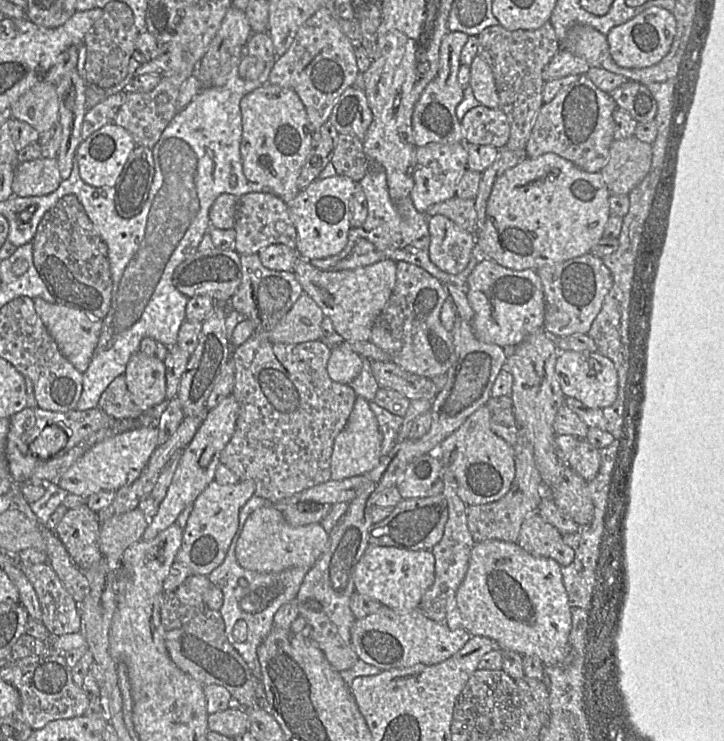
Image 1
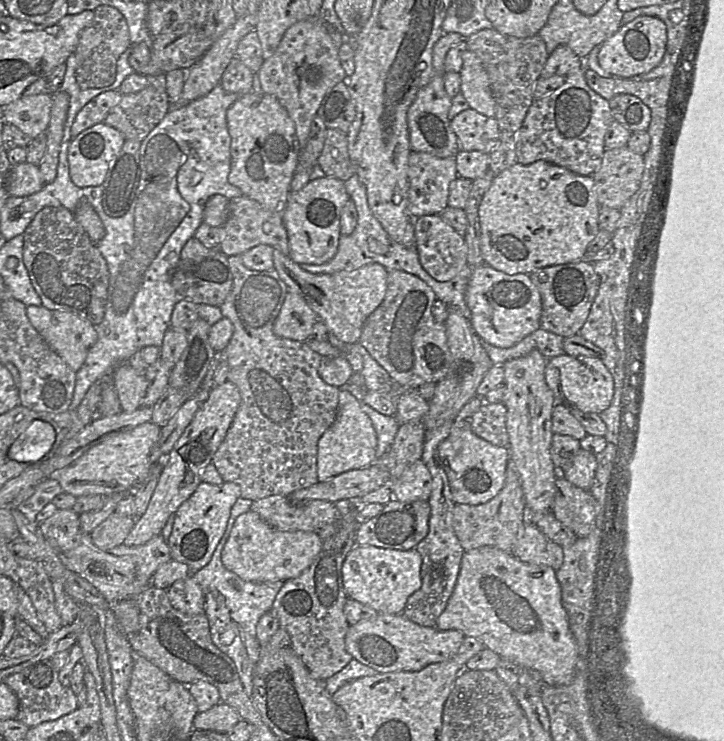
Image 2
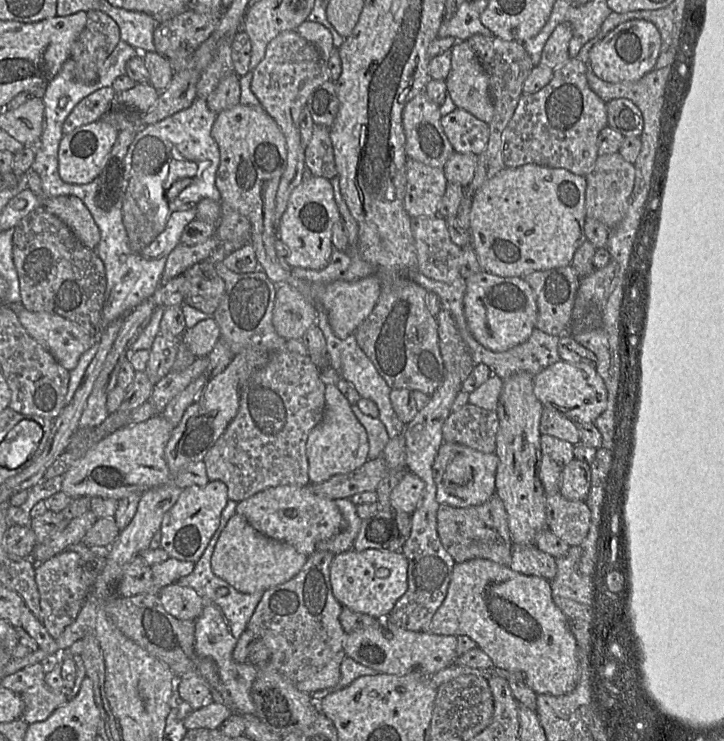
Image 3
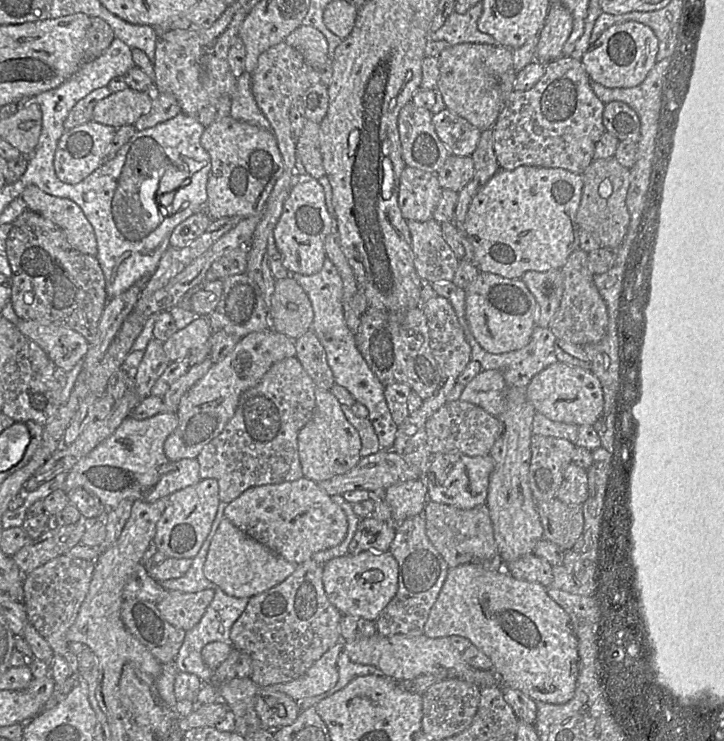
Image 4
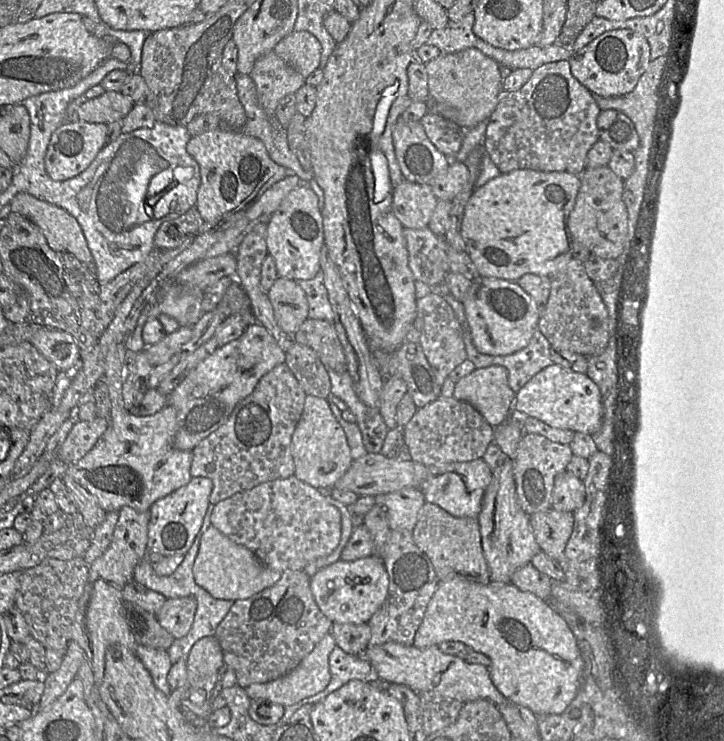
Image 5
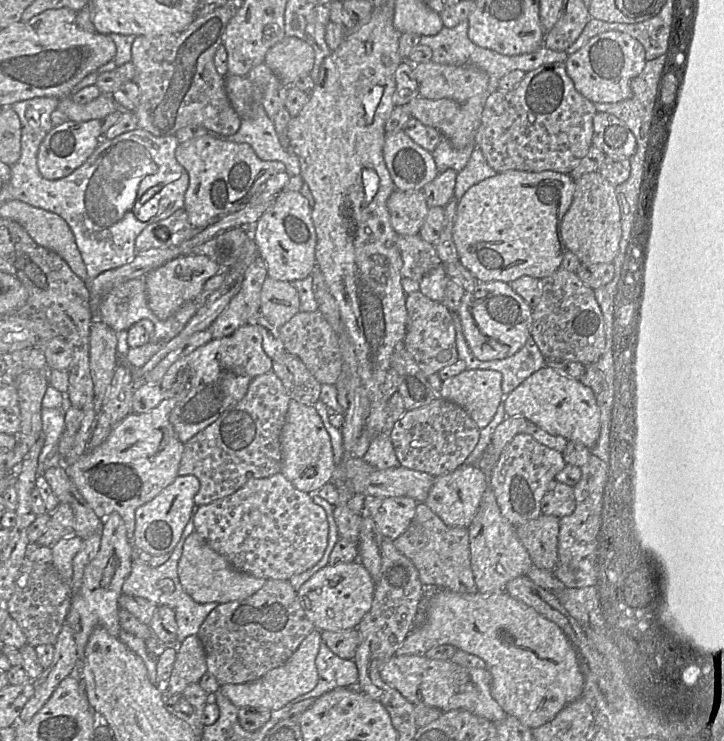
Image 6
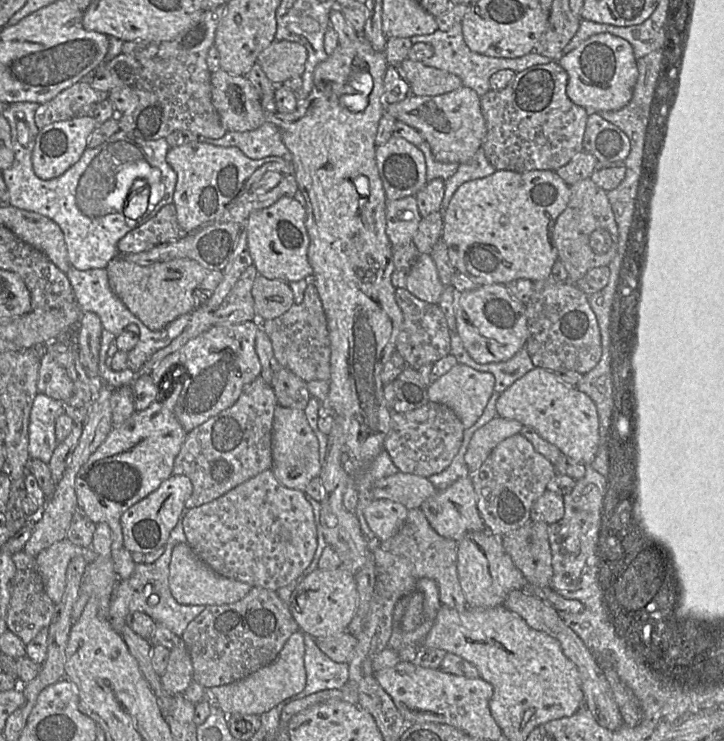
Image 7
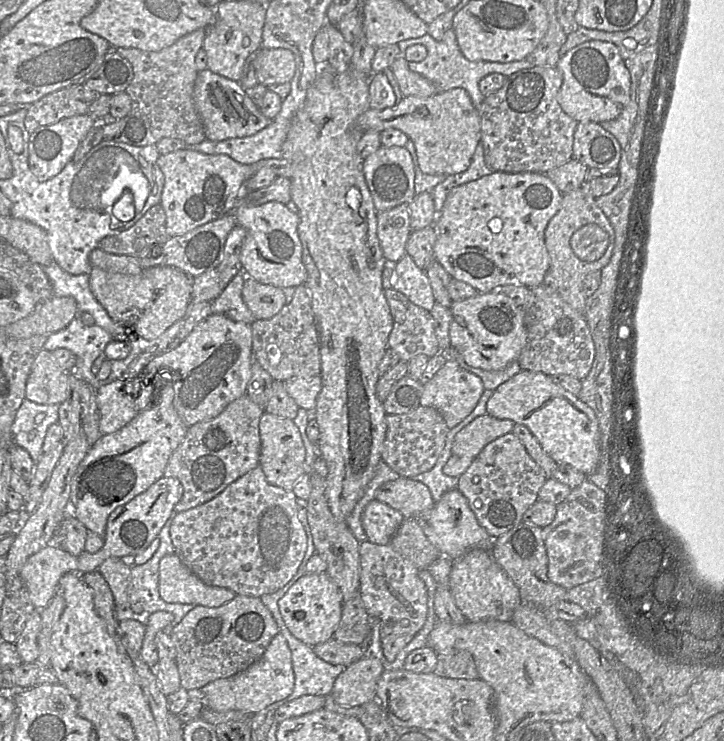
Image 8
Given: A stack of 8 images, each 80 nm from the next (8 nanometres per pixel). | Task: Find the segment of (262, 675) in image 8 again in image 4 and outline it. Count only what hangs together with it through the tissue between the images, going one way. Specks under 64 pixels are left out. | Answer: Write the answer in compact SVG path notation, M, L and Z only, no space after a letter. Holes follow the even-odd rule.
M343 641L336 643L302 676L289 682L271 685L295 701L301 701L330 690L338 680L337 659L343 650Z

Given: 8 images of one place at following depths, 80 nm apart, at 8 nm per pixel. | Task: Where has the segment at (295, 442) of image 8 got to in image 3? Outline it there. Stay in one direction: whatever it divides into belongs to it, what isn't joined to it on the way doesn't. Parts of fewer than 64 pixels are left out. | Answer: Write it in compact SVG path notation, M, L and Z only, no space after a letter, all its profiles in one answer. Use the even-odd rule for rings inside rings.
M326 385L323 418L310 431L306 441L310 483L318 484L361 467L369 460L368 453L367 433L353 413L352 405L336 385Z

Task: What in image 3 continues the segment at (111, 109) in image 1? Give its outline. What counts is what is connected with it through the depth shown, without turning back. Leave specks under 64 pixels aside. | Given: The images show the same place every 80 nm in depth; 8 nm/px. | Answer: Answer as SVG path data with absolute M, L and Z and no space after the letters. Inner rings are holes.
M103 87L82 99L64 121L64 135L80 126L101 119L111 108L115 95L116 92L111 87Z

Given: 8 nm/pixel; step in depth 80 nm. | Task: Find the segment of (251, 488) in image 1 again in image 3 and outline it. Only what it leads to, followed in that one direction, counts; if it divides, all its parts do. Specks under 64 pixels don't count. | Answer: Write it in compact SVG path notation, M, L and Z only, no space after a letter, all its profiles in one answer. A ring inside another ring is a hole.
M210 480L204 486L184 488L177 502L163 517L158 546L171 558L195 564L219 527L223 509L229 500L227 491L227 486L218 480Z

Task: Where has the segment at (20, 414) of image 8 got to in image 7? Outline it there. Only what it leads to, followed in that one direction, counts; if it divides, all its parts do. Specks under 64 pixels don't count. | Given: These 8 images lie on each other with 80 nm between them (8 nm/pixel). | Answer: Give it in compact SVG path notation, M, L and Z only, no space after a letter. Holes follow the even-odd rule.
M38 393L33 401L29 421L29 454L31 458L48 464L59 442L55 424L64 413L64 401Z

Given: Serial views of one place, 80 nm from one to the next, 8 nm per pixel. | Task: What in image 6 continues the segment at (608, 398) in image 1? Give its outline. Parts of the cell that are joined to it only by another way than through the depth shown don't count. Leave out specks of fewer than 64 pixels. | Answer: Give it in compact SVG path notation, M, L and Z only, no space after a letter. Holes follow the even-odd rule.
M545 365L503 397L507 417L524 417L551 435L562 436L592 449L600 435L600 413L592 389Z

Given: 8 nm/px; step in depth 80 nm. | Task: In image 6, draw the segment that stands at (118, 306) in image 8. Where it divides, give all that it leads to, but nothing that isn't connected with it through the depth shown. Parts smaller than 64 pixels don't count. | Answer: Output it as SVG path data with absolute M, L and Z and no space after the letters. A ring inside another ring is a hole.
M204 255L176 257L145 276L147 300L150 310L161 321L171 317L182 305L194 301L204 284L222 268Z

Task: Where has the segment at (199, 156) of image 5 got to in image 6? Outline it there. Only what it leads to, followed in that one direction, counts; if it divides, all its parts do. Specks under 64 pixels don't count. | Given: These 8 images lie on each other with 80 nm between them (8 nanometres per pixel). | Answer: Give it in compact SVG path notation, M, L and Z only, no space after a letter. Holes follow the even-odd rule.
M211 135L197 137L179 144L175 151L177 162L189 177L183 209L193 228L204 226L221 214L246 207L263 182L278 173L286 173L282 162L261 160L250 145L223 138Z

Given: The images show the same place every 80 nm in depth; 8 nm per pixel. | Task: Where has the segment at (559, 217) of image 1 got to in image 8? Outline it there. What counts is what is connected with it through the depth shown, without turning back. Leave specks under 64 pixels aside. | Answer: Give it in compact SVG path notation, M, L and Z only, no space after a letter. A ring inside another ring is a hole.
M494 171L475 181L453 188L434 223L436 241L434 259L451 278L471 285L479 293L488 293L505 285L534 288L542 285L550 258L545 246L545 229L560 208L563 194L545 173Z

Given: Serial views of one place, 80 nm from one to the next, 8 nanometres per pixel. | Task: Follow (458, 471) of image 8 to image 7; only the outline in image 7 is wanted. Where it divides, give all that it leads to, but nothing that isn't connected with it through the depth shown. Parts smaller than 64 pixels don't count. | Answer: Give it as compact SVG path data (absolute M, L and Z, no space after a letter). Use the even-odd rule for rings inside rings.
M495 417L477 429L464 456L468 470L478 469L499 443L520 433L522 427L523 424L517 420Z

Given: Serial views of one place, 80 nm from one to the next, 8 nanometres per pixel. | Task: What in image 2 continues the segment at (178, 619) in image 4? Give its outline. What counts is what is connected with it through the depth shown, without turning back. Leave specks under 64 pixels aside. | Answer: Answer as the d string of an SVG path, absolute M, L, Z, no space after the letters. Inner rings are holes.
M192 575L176 581L166 591L171 605L176 610L187 615L198 615L204 612L204 593Z

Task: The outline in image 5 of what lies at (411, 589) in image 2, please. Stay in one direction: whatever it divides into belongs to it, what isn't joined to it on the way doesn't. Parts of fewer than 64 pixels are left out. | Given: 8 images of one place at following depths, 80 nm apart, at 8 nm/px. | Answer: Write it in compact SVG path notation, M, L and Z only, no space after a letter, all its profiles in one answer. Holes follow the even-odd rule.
M380 556L354 561L338 560L320 569L310 580L310 589L320 611L333 624L367 623L387 598L389 577Z

